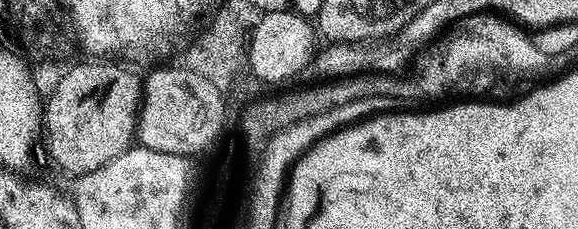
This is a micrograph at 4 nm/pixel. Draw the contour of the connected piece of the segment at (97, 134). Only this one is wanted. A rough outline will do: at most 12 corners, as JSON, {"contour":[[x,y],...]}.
{"contour":[[103,58],[46,93],[42,135],[71,178],[132,147],[141,80]]}

